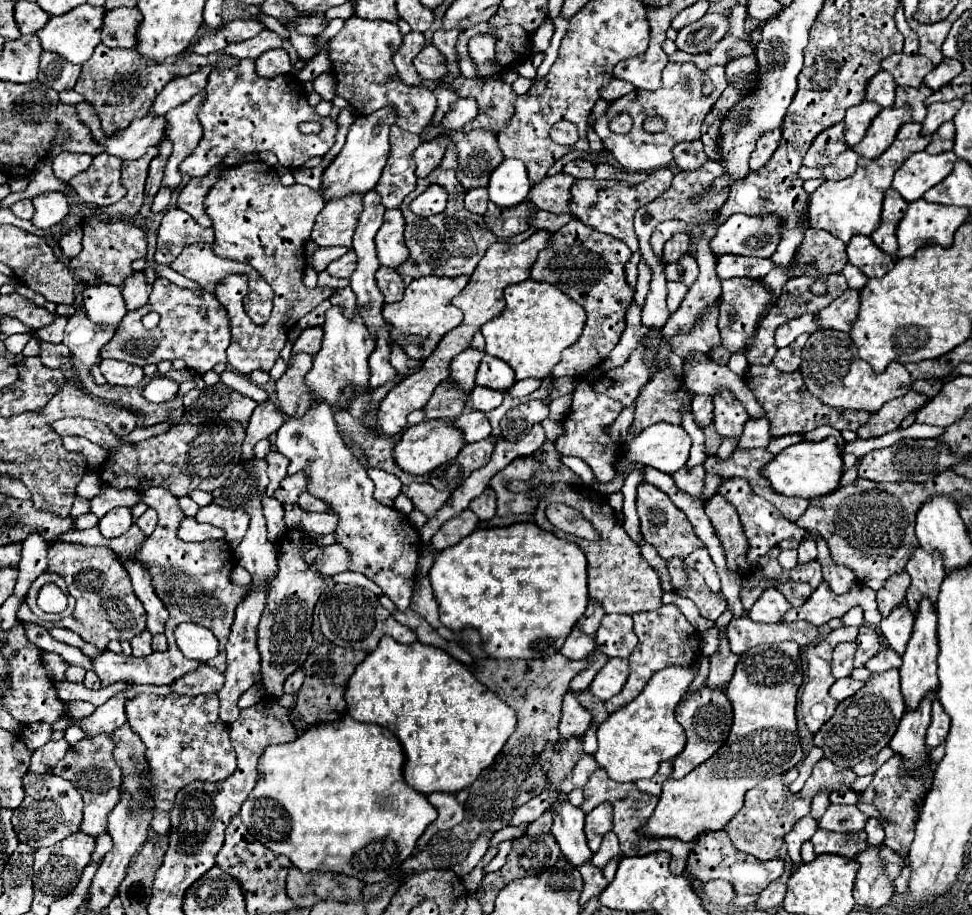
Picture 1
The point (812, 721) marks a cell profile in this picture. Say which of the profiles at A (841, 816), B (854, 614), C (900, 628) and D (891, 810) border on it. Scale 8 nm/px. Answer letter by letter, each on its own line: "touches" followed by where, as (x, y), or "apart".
A: apart
B: touches (850, 626)
C: apart
D: apart

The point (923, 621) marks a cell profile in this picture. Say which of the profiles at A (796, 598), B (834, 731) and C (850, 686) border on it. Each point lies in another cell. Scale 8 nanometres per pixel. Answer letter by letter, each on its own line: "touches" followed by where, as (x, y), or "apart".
A: apart
B: touches (900, 689)
C: apart

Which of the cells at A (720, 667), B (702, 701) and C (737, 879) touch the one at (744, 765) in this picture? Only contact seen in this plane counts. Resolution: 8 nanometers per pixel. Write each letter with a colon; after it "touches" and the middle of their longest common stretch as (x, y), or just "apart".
A: touches (733, 673)
B: touches (721, 745)
C: touches (708, 830)

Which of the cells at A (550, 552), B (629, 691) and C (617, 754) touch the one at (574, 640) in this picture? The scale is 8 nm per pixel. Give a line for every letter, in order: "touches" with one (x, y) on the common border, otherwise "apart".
A: touches (566, 638)
B: apart
C: apart

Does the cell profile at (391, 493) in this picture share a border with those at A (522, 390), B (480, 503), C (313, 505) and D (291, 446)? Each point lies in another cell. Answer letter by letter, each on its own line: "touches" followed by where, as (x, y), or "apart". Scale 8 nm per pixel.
A: apart
B: apart
C: apart
D: touches (373, 490)

